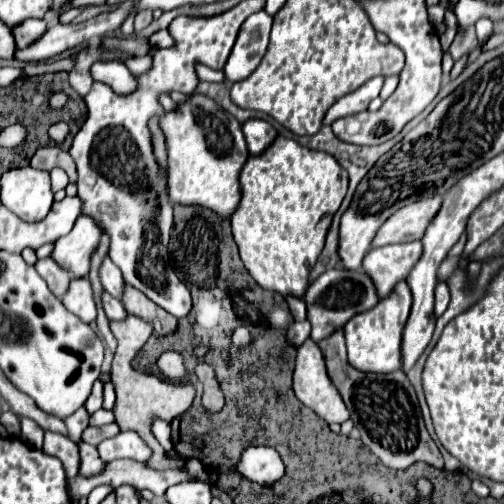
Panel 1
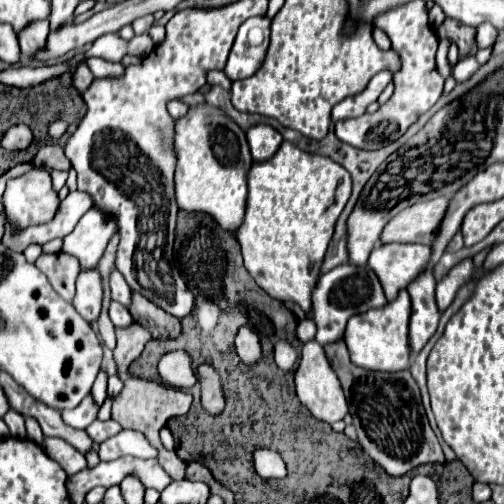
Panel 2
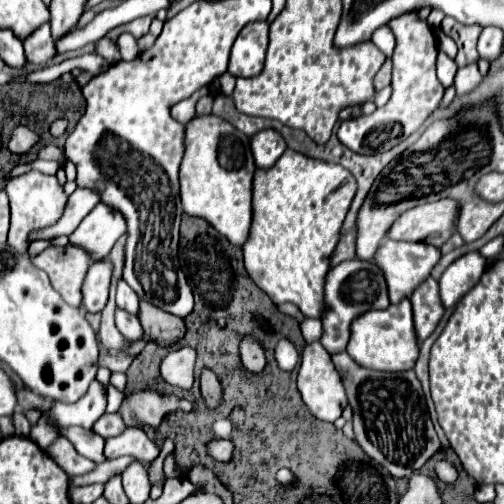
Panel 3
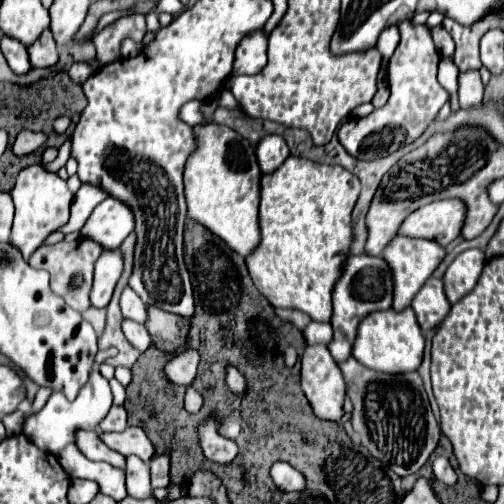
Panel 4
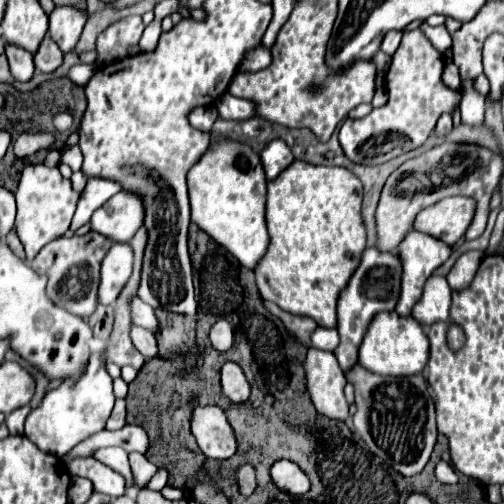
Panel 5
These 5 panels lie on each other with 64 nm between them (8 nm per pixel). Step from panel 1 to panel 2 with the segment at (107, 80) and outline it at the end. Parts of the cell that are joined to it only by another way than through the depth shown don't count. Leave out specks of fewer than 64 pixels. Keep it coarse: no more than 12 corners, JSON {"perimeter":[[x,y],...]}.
{"perimeter":[[86,58],[96,78],[116,78],[124,72],[122,64],[102,58]]}

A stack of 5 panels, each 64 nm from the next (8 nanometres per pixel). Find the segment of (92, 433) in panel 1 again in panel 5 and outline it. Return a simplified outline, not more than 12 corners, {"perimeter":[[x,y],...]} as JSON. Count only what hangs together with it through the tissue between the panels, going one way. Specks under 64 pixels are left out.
{"perimeter":[[116,400],[106,428],[118,430],[126,424],[126,404]]}

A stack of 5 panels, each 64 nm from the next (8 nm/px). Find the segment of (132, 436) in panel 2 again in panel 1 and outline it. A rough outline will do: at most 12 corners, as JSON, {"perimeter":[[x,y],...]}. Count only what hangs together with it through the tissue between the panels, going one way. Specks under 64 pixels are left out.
{"perimeter":[[136,432],[101,442],[105,463],[122,458],[148,460],[152,452]]}

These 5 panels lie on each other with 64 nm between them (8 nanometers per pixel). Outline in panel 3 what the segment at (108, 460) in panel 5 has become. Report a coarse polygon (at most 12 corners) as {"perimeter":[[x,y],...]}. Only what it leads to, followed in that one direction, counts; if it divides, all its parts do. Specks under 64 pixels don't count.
{"perimeter":[[68,428],[64,436],[78,454],[100,464],[104,438],[86,428]]}

